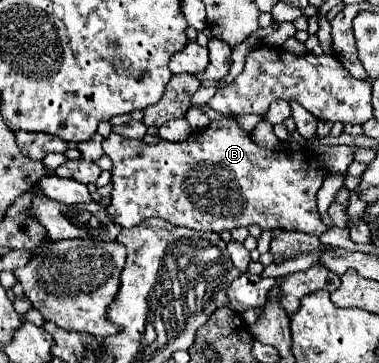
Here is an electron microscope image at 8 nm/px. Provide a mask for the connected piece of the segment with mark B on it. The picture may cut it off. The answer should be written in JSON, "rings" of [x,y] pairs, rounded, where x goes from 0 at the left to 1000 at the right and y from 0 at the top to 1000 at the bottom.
{"rings":[[[620,325],[557,336],[541,358],[515,358],[483,391],[425,386],[420,397],[383,397],[377,386],[340,386],[314,369],[288,369],[272,386],[272,419],[293,435],[293,562],[282,567],[288,601],[325,623],[351,628],[383,601],[420,595],[462,623],[488,623],[504,634],[588,639],[631,623],[678,617],[689,634],[752,628],[784,634],[826,650],[847,650],[863,628],[836,584],[831,529],[863,490],[863,468],[842,441],[810,413],[704,413],[678,402],[652,364],[631,353]]]}

